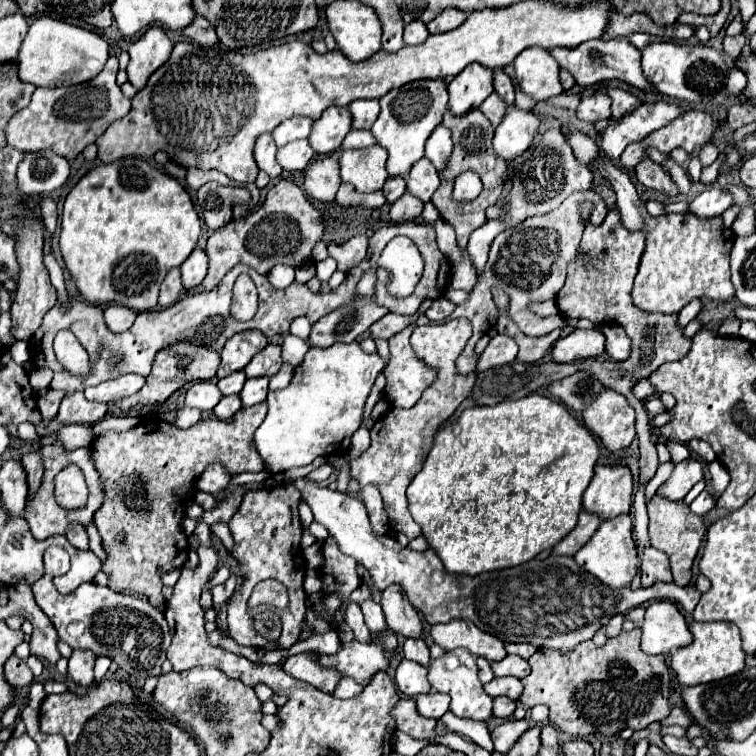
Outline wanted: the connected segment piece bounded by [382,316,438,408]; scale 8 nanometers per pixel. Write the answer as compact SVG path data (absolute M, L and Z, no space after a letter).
M420 316L412 326L404 328L402 332L394 334L394 336L388 340L388 342L390 342L390 362L388 362L386 370L384 370L386 388L384 388L382 396L384 396L392 406L396 406L396 408L412 408L412 404L416 404L416 402L420 400L422 392L436 380L436 374L438 374L436 368L432 368L432 366L428 366L426 362L422 362L422 360L414 354L414 350L412 350L412 346L410 346L410 334L412 334L412 330L414 330L418 324L428 324L428 318L426 318L426 316Z

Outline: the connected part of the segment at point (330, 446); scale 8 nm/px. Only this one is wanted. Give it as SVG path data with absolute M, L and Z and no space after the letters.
M358 340L350 344L344 344L344 342L332 344L328 348L310 348L304 362L294 370L294 376L288 388L268 394L266 398L268 414L254 434L258 454L262 456L270 472L276 474L276 472L286 472L290 468L306 466L318 456L346 454L350 448L350 438L360 426L370 388L382 368L384 368L384 360L378 354L366 354L360 348Z

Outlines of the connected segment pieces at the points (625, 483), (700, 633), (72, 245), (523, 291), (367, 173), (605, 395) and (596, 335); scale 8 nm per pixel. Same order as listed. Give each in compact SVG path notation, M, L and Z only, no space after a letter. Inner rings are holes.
M596 466L594 478L584 492L582 506L600 520L628 514L632 506L632 474L626 466Z
M694 622L690 626L690 632L694 636L694 642L678 648L672 654L670 666L678 674L678 682L682 686L696 686L702 682L714 682L728 676L734 676L744 670L744 650L742 640L736 624L730 622Z
M126 156L110 164L94 166L68 192L62 210L60 252L76 288L90 304L118 302L136 312L158 304L158 290L170 268L180 266L196 248L202 230L200 216L186 188L170 174L150 166L142 158Z
M586 190L586 192L578 192L578 194L568 196L556 210L552 210L548 214L542 214L542 216L530 216L524 222L520 222L518 226L514 226L512 230L506 230L506 232L496 236L496 240L490 248L490 256L488 256L488 262L484 266L484 272L478 278L478 282L476 282L472 294L470 294L470 300L456 306L456 310L450 316L450 318L468 318L472 322L472 328L474 328L472 338L468 340L466 348L462 350L462 354L456 360L456 370L460 374L474 372L476 360L478 360L478 356L474 356L474 344L482 338L482 328L484 328L484 334L486 334L498 322L500 310L494 304L492 288L500 288L502 292L508 294L508 298L510 298L508 316L514 322L518 322L518 328L524 334L542 336L546 332L552 332L554 328L564 326L560 316L554 316L554 318L548 318L548 320L538 318L536 314L532 314L528 310L526 304L530 300L532 302L544 302L544 300L554 300L556 298L556 294L564 286L566 266L578 252L578 244L580 244L586 222L592 222L594 226L598 226L598 224L602 224L606 214L608 214L608 208L606 208L604 200L596 192ZM582 202L592 202L594 204L588 220L582 220L582 216L580 216Z
M380 144L360 150L342 148L338 158L342 182L354 186L356 192L380 190L388 178L386 160L388 160L388 152Z
M614 390L602 392L582 416L588 430L592 430L612 452L628 448L636 436L636 410Z
M598 328L574 330L564 338L558 338L552 348L556 362L578 362L586 358L598 358L604 354L606 336Z

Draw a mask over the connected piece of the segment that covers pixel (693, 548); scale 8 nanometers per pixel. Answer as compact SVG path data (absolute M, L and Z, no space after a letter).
M655 494L647 504L648 516L650 516L650 540L656 550L662 550L668 554L674 580L678 586L686 586L692 578L692 562L699 551L702 538L706 534L706 524L702 522L702 516L696 516L682 500L667 500Z

